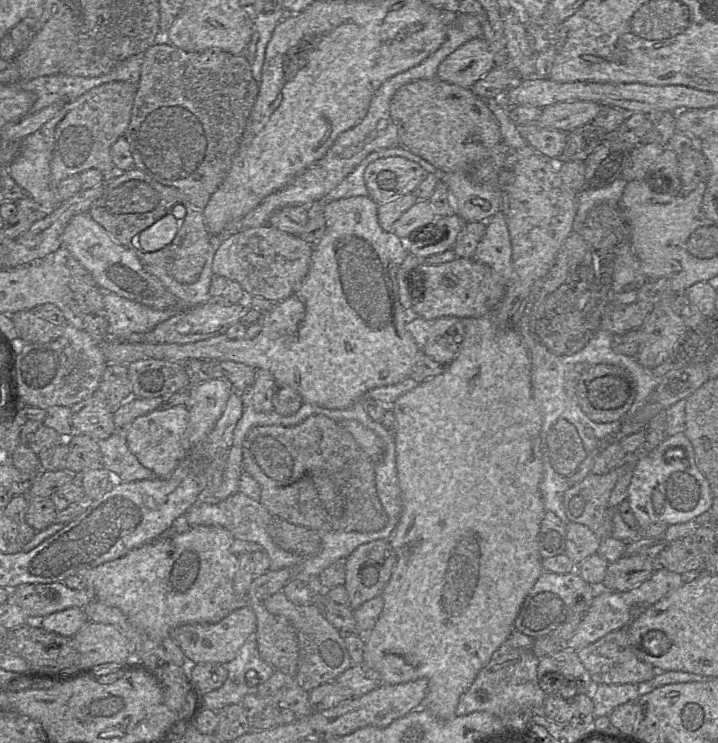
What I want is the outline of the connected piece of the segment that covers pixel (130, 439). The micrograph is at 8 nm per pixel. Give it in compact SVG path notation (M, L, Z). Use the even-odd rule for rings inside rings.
M175 406L139 416L120 430L124 430L128 448L140 464L151 470L158 479L164 479L169 477L190 453L190 443L187 439L188 418L187 407Z

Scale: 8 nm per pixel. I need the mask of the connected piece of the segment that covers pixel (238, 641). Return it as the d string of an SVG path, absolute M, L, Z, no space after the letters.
M247 606L234 610L213 624L184 624L171 630L172 640L181 648L189 665L211 662L227 664L235 659L243 644L254 638L257 618L254 610Z

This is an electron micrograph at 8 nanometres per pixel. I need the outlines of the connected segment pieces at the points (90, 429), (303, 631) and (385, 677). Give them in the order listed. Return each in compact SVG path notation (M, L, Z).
M98 390L71 408L71 423L75 433L84 434L99 441L112 436L117 428L113 414Z
M279 591L263 601L266 609L275 615L284 616L293 625L298 637L299 656L295 685L310 692L344 673L353 664L341 632L335 628L314 604L298 605Z
M490 313L479 318L462 320L464 338L453 361L444 366L439 375L418 383L390 406L396 419L396 467L402 493L401 516L389 539L396 562L392 575L381 593L384 600L382 612L373 629L362 635L365 640L362 664L375 670L382 684L395 685L426 678L428 690L419 708L428 710L441 720L449 720L456 716L455 710L460 696L515 630L514 621L517 613L543 572L542 558L538 550L538 533L545 514L540 491L543 476L540 438L542 414L533 397L530 355L518 331L514 328L500 329L493 322Z

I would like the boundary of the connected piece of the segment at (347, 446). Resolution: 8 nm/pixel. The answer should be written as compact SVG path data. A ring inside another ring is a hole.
M314 414L294 426L256 426L245 436L242 453L243 472L259 483L260 502L273 517L317 532L367 533L382 529L388 522L376 491L375 463L348 431L323 414Z

